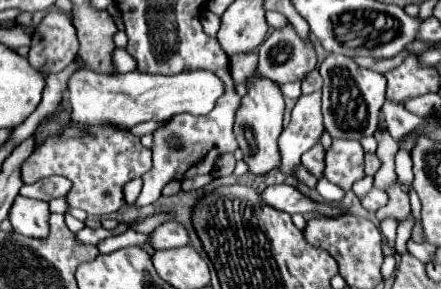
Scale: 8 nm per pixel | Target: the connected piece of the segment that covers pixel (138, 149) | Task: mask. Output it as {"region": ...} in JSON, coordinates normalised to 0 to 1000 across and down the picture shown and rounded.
{"region":[[[152,429],[138,478],[111,478],[75,519],[48,581],[48,616],[57,637],[75,637],[88,616],[138,602],[166,630],[166,651],[152,671],[161,720],[184,720],[197,740],[238,747],[265,734],[283,706],[279,644],[302,616],[320,616],[338,581],[342,519],[329,512],[293,450],[206,443],[202,457],[184,457]]]}

